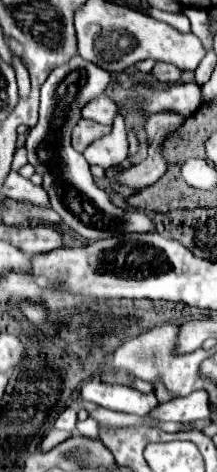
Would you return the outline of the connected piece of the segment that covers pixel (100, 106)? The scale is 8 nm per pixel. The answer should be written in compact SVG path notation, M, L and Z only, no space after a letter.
M101 95L99 99L95 99L93 103L87 103L81 111L83 117L89 117L89 119L95 119L103 125L113 125L115 117L119 115L119 105L113 103L107 95Z

